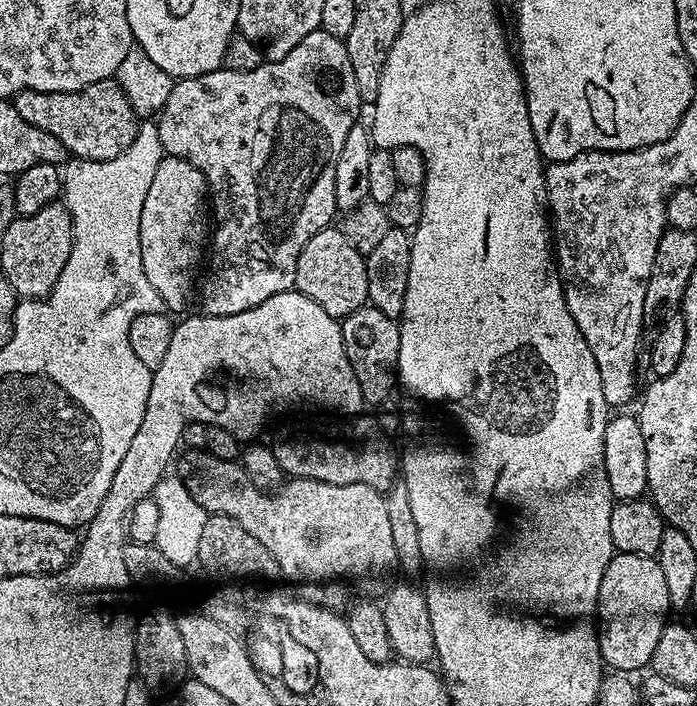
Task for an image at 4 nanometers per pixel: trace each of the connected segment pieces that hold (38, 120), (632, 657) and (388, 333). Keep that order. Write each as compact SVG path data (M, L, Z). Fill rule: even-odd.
M115 79L94 82L94 86L86 86L77 92L20 92L14 97L18 114L30 122L30 126L38 126L38 130L46 130L66 146L68 152L81 160L109 160L118 158L130 146L136 136L138 117L131 108L126 94Z
M616 552L610 566L606 566L606 574L602 574L602 586L598 586L596 599L595 619L605 665L620 674L647 669L664 625L669 623L671 608L670 590L666 590L666 578L655 556Z
M365 306L354 310L354 314L340 320L342 330L342 346L346 346L346 358L350 358L350 366L354 370L354 378L358 378L358 386L362 386L362 398L365 405L380 406L392 391L398 388L398 354L400 353L400 325L393 317L382 314L382 310Z

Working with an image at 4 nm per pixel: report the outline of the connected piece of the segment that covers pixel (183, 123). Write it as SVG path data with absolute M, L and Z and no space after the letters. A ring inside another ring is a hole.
M319 30L306 34L290 54L281 60L273 60L259 64L254 70L239 72L226 67L219 67L214 72L201 76L186 76L175 81L170 98L158 115L160 125L160 141L165 153L177 160L190 162L206 178L210 193L210 204L214 209L214 231L210 236L210 255L206 260L208 273L204 276L204 289L199 289L198 300L203 315L229 316L242 314L242 310L250 310L266 298L274 298L274 294L291 292L296 287L296 271L298 270L298 254L302 254L302 246L333 223L332 216L337 215L336 199L334 198L334 166L338 166L338 154L342 154L342 146L346 142L346 134L361 119L362 101L358 94L358 82L354 82L354 66L350 66L350 54L343 40L334 38L334 34L326 34Z

